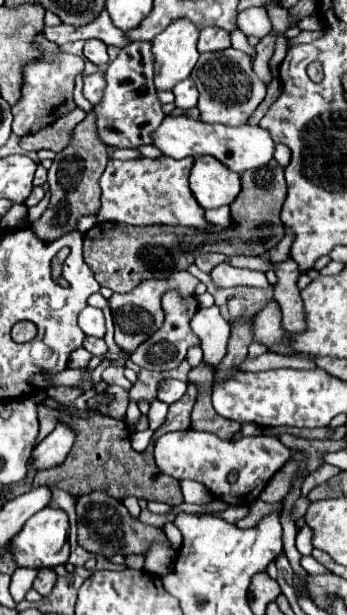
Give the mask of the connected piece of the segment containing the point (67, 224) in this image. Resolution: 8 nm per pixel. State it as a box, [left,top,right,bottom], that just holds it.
[31,110,109,240]

